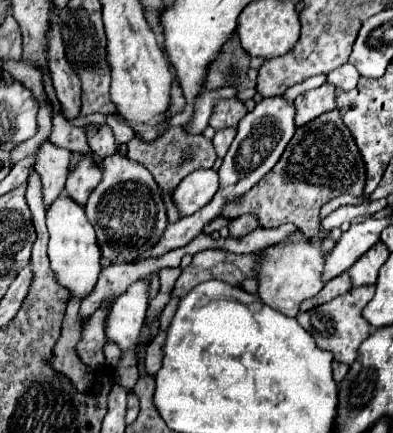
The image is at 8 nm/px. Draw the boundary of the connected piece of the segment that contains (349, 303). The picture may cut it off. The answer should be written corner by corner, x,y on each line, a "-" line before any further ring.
374,286
352,288
346,294
334,298
332,302
326,302
322,306
316,306
314,310
298,314
296,320
302,324
302,328
308,330
310,336
314,336
318,348
332,352
336,362
352,364
356,360
356,352
358,352
360,344
370,334
370,324
362,318
362,310
372,300
372,296
374,296

